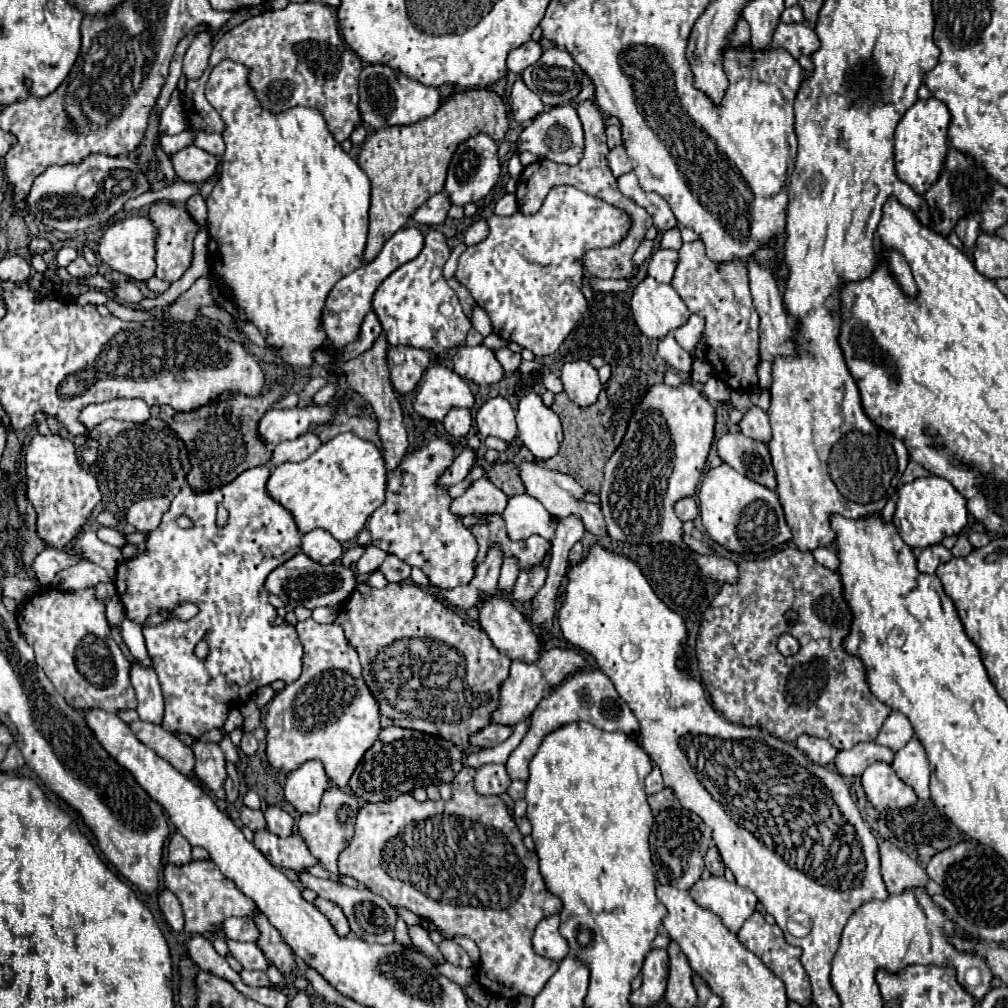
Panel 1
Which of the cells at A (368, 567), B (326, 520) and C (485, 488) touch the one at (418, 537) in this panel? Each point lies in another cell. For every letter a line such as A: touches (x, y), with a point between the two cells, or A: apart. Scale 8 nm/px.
A: touches (380, 548)
B: touches (381, 504)
C: touches (451, 510)

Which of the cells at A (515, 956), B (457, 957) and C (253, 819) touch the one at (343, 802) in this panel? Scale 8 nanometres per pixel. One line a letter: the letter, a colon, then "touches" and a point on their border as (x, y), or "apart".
A: touches (349, 842)
B: apart
C: apart

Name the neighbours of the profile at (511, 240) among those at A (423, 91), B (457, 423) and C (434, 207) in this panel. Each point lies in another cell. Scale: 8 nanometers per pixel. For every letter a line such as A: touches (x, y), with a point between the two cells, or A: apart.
A: apart
B: apart
C: apart

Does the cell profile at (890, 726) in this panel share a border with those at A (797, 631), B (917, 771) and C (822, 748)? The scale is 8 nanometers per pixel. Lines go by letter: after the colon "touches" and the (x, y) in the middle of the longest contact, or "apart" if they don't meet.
A: touches (882, 725)
B: touches (905, 744)
C: apart

